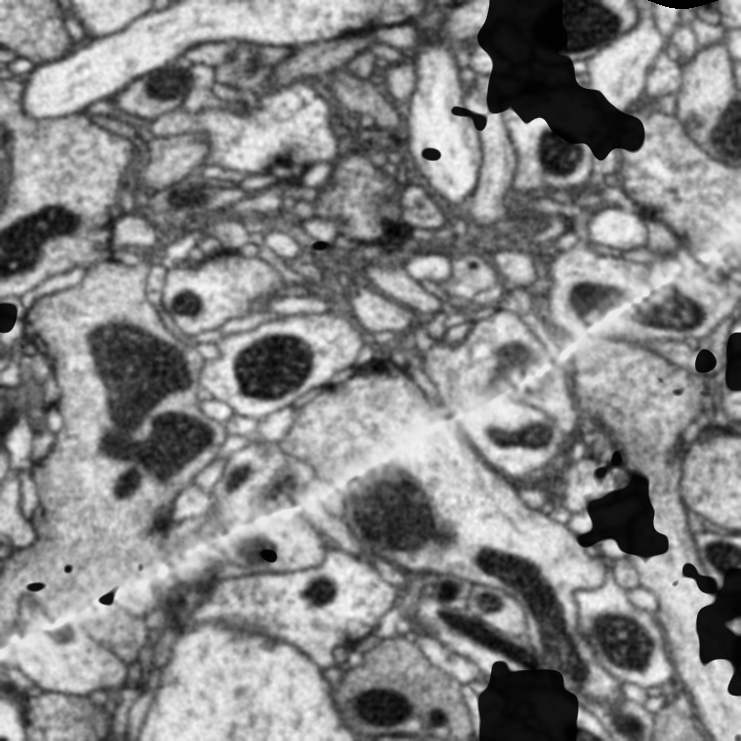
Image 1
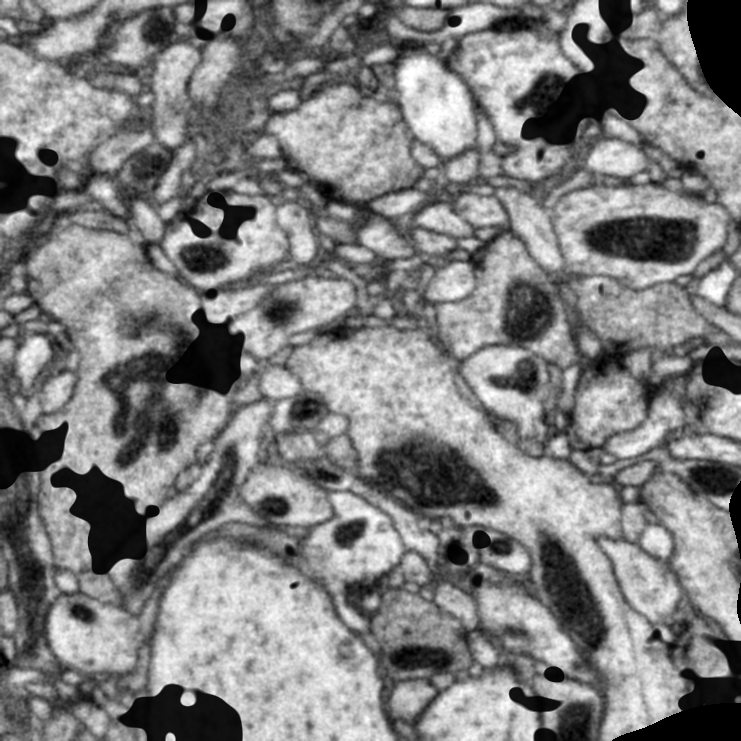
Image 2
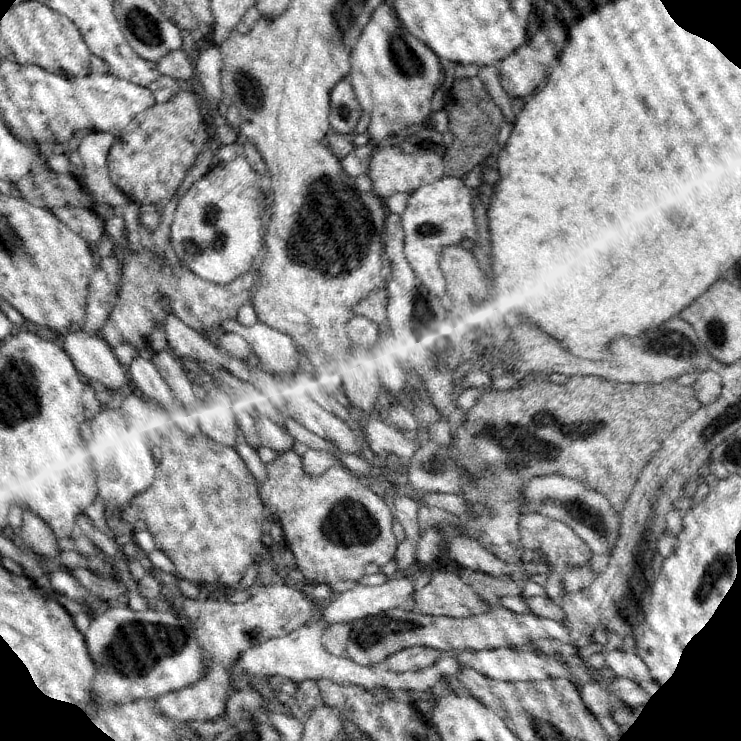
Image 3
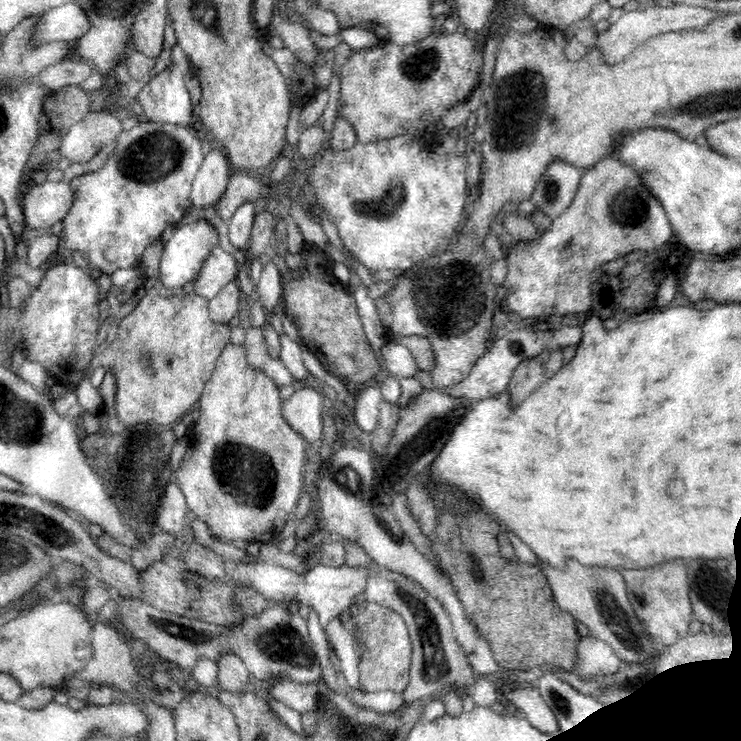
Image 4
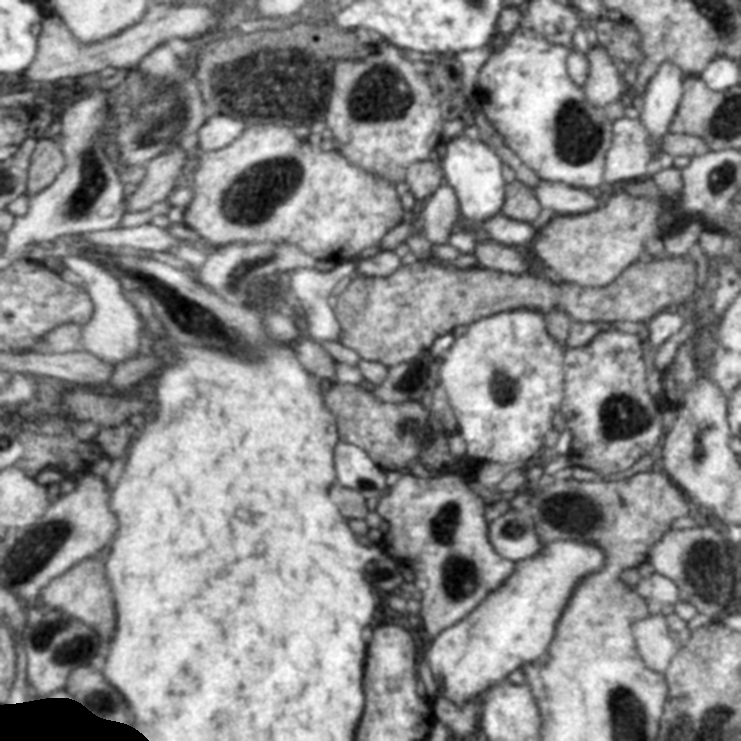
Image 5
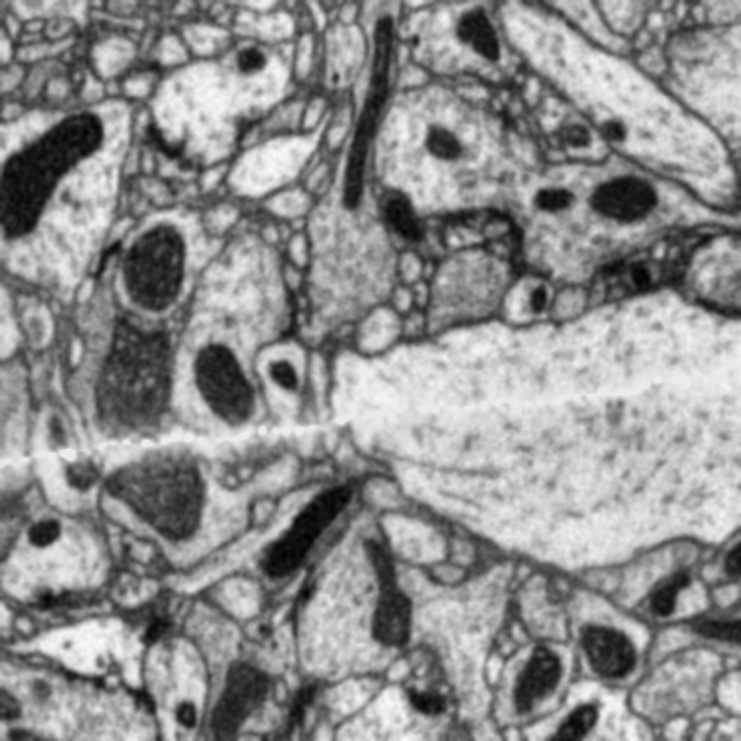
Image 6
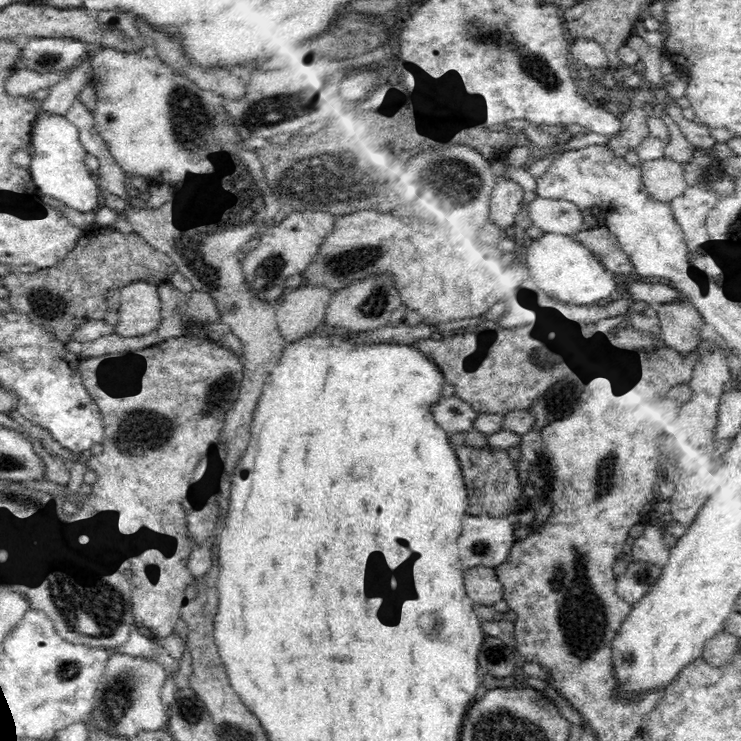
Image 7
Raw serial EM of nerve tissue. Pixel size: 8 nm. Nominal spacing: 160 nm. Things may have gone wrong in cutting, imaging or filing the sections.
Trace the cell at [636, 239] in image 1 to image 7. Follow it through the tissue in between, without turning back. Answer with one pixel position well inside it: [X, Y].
[691, 208]

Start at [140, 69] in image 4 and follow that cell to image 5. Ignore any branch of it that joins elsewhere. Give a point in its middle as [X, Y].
[725, 119]

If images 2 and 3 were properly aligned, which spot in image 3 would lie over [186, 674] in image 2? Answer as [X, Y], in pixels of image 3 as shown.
[694, 244]

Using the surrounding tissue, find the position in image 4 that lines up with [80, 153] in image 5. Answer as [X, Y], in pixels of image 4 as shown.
[223, 651]

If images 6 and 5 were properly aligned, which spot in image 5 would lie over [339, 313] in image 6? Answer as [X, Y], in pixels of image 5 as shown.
[347, 303]

